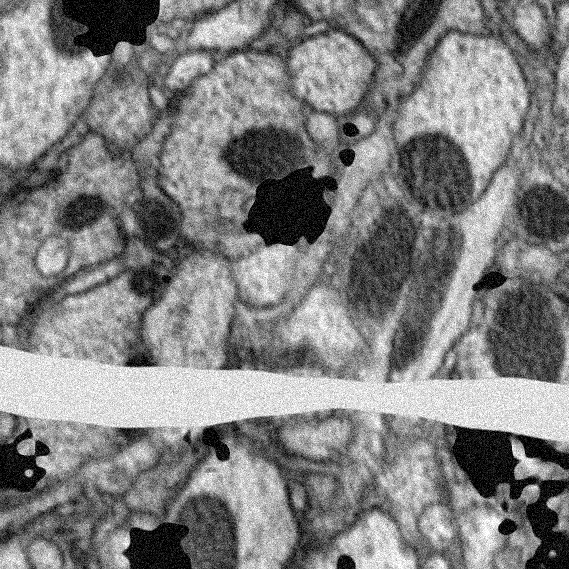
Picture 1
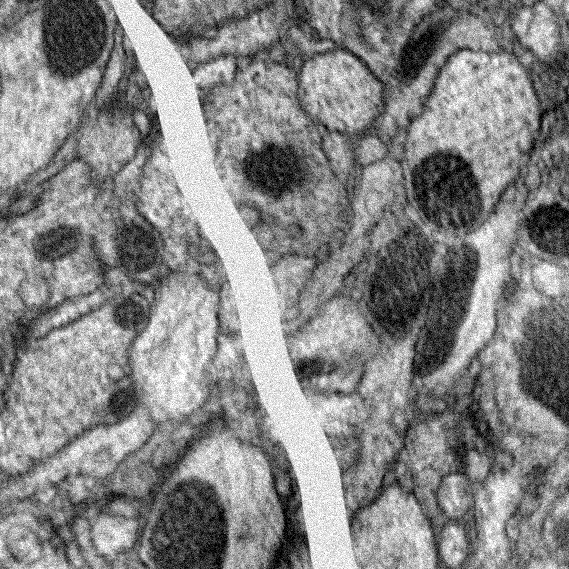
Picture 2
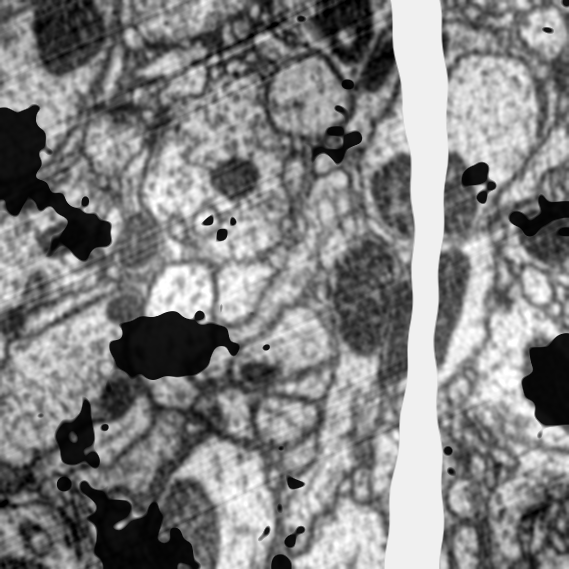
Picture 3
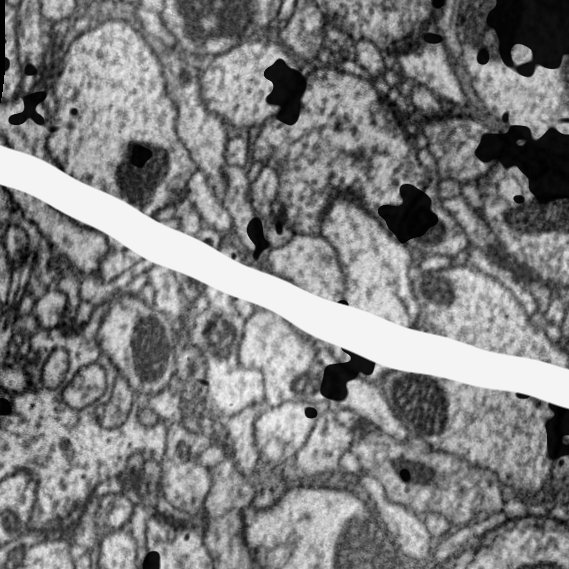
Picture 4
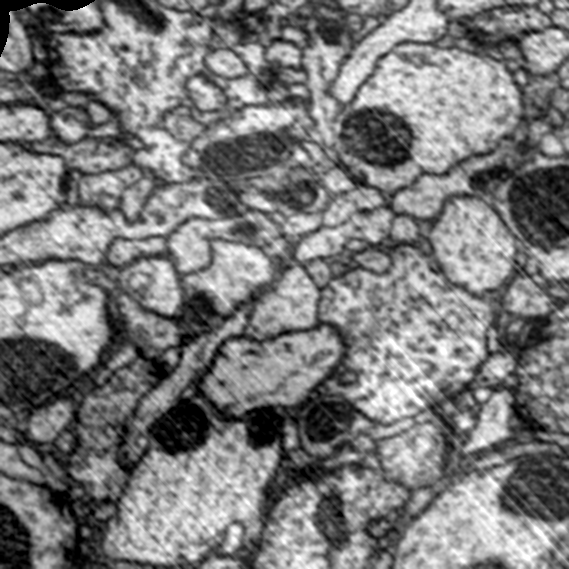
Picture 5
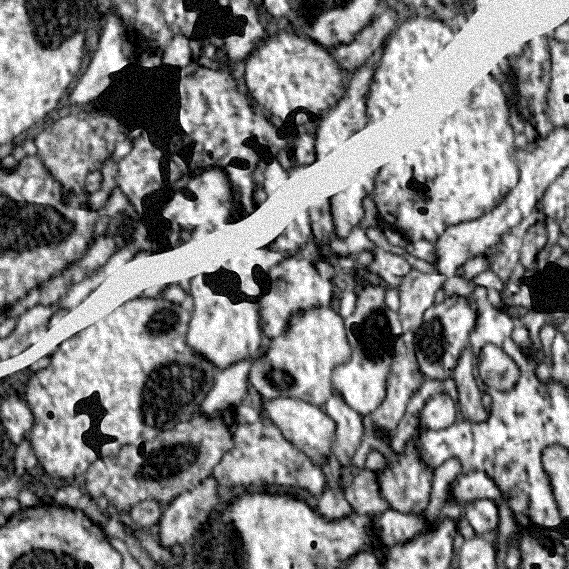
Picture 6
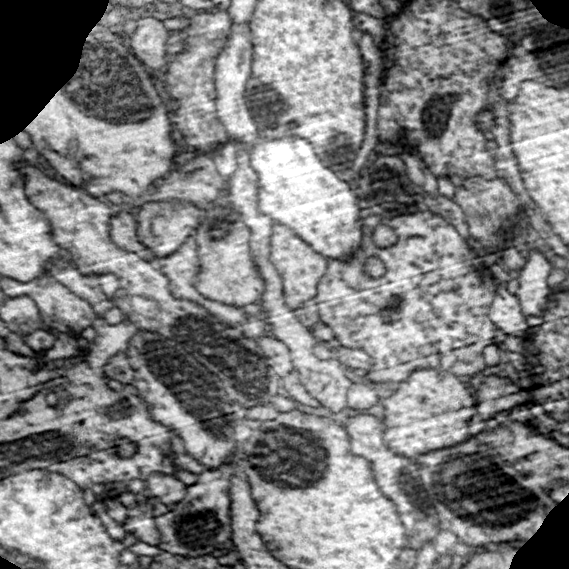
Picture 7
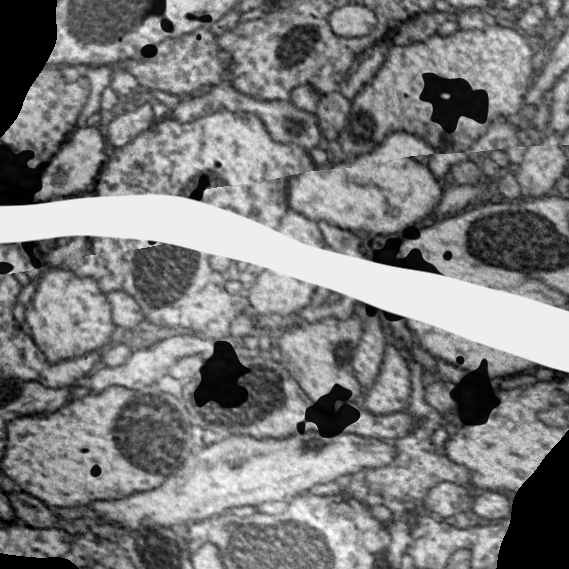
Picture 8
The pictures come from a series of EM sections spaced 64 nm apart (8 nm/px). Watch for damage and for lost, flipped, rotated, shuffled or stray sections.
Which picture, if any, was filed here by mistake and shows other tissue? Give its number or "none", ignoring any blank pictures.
none

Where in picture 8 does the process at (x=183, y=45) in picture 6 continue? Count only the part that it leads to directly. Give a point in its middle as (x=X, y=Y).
(x=125, y=128)

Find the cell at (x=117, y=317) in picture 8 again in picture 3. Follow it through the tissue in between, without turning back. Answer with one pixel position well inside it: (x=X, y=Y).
(x=295, y=168)

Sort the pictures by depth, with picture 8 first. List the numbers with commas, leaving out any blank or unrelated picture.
8, 1, 2, 3, 7, 5, 4, 6

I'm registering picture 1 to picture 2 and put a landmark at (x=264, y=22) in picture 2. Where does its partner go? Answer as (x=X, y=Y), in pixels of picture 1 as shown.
(x=245, y=14)

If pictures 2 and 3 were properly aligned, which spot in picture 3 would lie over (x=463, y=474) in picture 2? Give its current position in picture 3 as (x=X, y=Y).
(x=470, y=478)

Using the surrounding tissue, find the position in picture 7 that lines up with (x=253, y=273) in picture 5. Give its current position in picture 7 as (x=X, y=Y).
(x=252, y=279)

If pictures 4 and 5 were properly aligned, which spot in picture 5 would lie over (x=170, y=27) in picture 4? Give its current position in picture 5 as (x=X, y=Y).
(x=526, y=165)

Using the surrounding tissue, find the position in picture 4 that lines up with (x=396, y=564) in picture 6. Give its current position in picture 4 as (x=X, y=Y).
(x=201, y=559)

